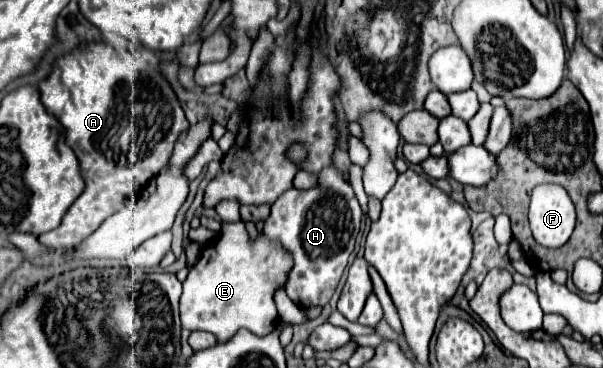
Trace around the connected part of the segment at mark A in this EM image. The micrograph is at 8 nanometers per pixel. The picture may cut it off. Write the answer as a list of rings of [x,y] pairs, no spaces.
[[[98,42],[60,58],[52,74],[44,82],[40,82],[40,100],[44,108],[62,124],[66,142],[74,150],[80,162],[82,178],[86,182],[84,192],[68,208],[60,226],[38,236],[40,244],[50,248],[78,246],[84,238],[96,232],[108,216],[120,212],[130,202],[136,202],[146,182],[166,166],[168,158],[172,156],[172,148],[178,134],[184,132],[190,124],[170,84],[158,72],[158,64],[160,60],[156,58],[156,54],[152,54],[152,50],[128,50],[126,46]]]

